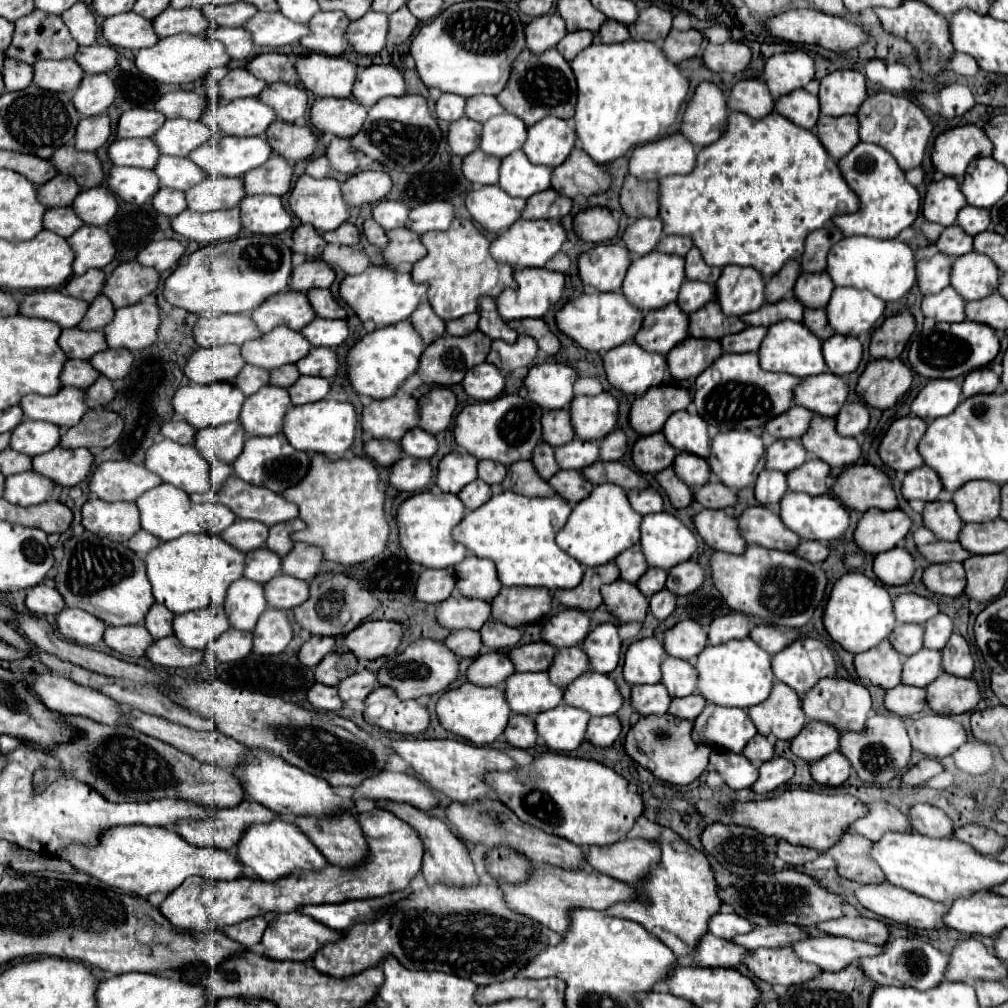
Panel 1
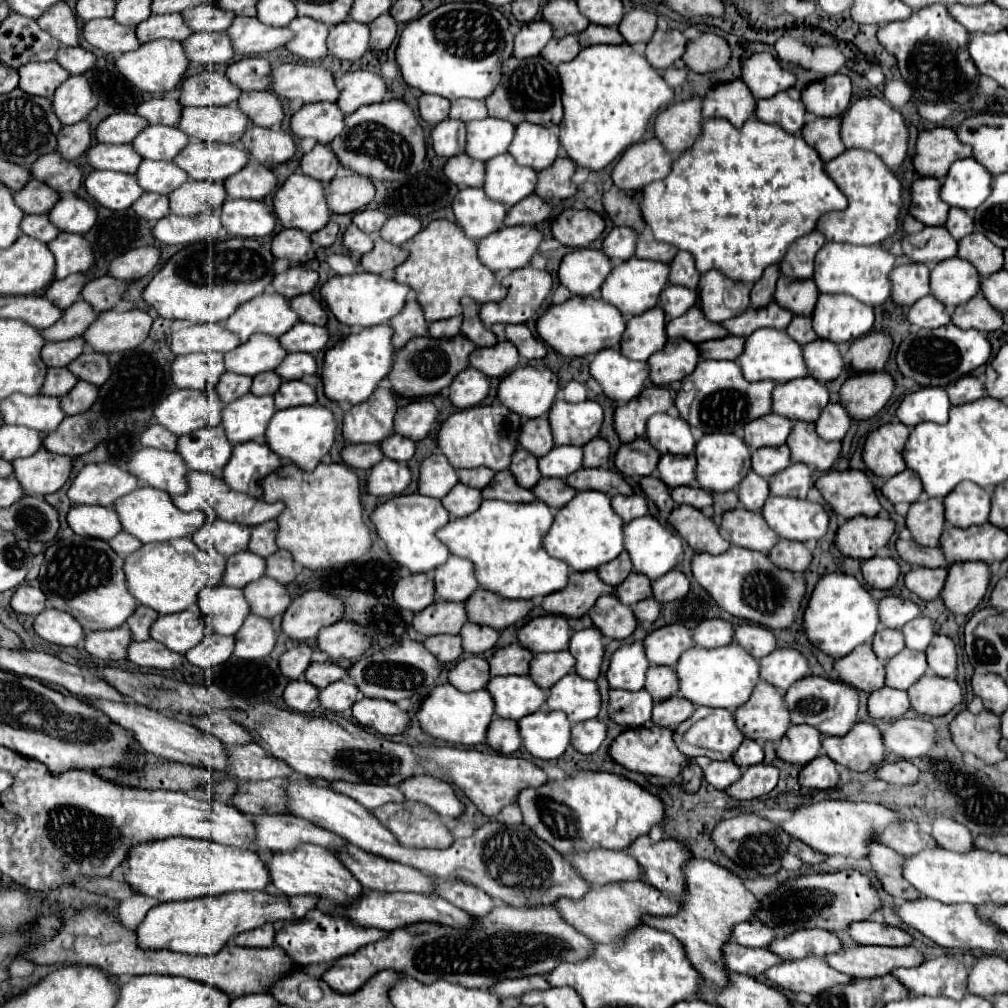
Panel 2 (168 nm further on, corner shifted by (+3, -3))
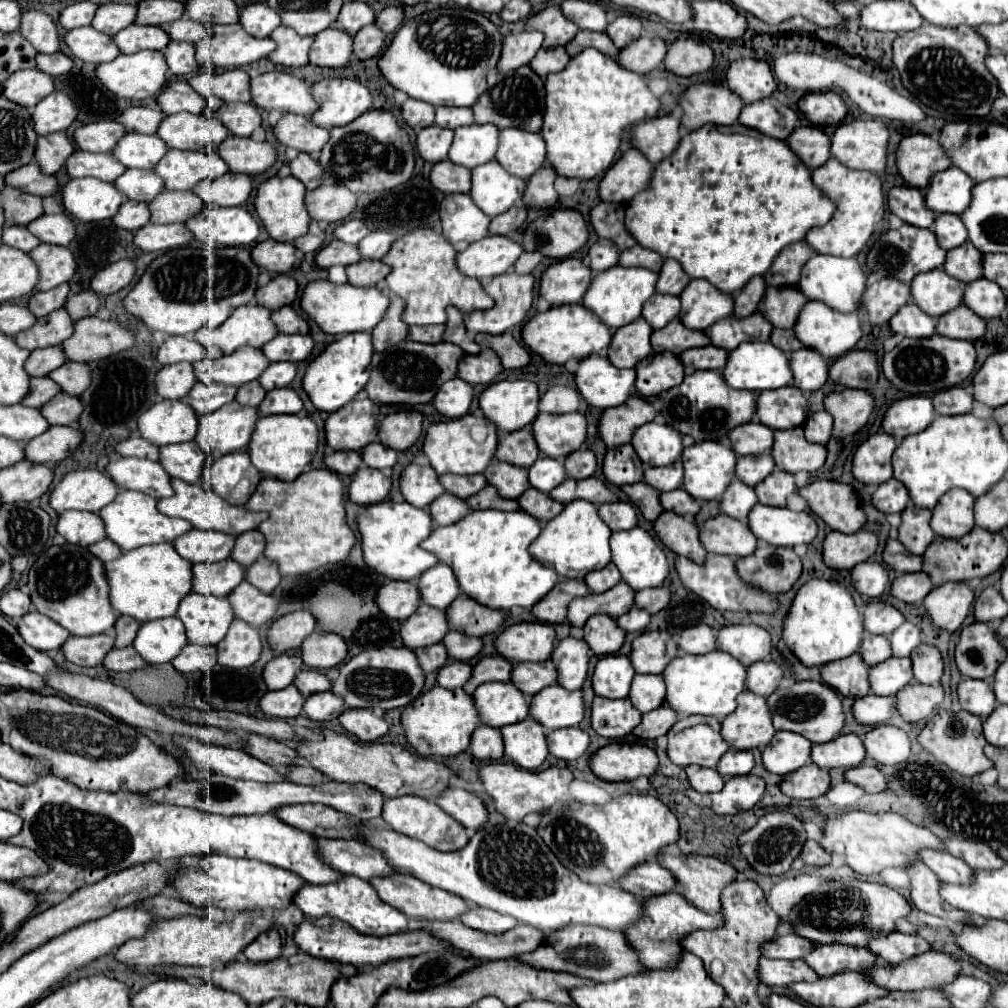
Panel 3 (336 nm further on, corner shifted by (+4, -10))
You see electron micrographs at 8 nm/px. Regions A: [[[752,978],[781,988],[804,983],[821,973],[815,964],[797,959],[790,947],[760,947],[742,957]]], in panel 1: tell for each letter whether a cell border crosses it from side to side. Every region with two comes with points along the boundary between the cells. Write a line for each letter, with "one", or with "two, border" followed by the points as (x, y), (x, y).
A: one

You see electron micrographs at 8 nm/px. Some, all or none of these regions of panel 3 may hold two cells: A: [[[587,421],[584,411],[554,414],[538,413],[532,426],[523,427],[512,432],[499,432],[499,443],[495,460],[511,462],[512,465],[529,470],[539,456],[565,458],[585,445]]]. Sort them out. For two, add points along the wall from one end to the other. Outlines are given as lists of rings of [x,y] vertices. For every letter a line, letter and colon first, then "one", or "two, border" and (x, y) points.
A: two, border (531, 426), (530, 430), (538, 445), (540, 454)

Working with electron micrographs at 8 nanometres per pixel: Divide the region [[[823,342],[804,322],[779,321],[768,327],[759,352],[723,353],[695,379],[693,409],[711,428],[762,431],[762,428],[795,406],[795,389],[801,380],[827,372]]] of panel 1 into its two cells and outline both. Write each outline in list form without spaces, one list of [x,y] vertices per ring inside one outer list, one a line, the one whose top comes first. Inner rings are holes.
[[[791,320],[779,321],[768,327],[768,334],[760,345],[759,358],[763,369],[771,372],[788,373],[801,377],[811,377],[827,372],[824,354],[822,352],[823,342],[812,333],[804,322]]]
[[[759,352],[723,353],[711,367],[695,379],[693,409],[711,428],[762,431],[762,428],[795,406],[795,389],[801,377],[788,373],[771,372],[760,365]]]

